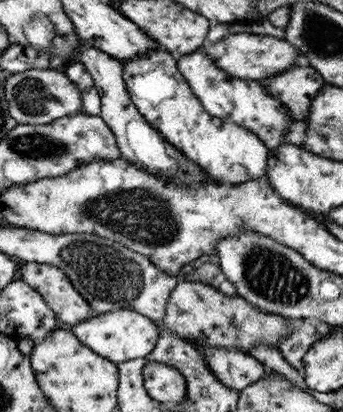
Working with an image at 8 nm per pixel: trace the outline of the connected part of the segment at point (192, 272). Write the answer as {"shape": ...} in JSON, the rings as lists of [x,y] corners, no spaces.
{"shape":[[[215,253],[202,255],[182,266],[178,279],[179,281],[196,281],[208,284],[220,291],[224,296],[234,296],[237,293],[233,285],[227,279],[224,279]]]}

